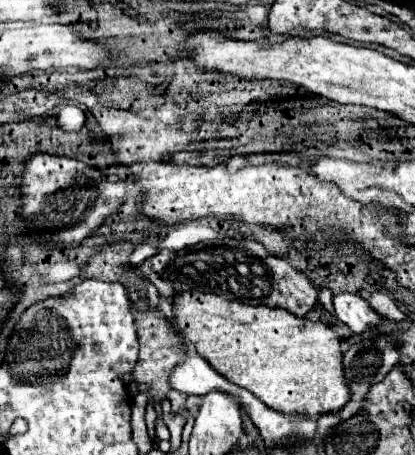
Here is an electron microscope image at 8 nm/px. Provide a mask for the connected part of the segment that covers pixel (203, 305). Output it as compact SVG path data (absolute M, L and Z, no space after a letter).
M198 290L174 294L172 314L168 316L168 320L172 328L178 334L182 334L184 340L188 340L188 344L194 344L196 352L204 360L208 360L208 364L216 372L232 380L232 384L238 384L248 392L252 392L272 410L318 418L328 412L338 412L350 400L350 390L346 386L346 378L342 370L340 340L336 332L326 324L314 324L308 318L292 316L284 308L250 306L250 304L226 300L210 292L204 294Z

